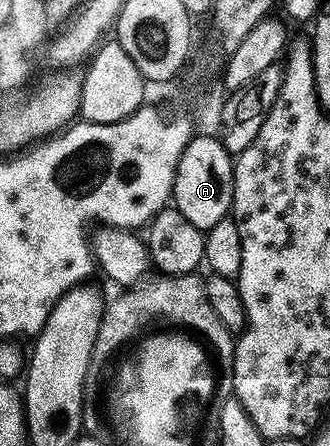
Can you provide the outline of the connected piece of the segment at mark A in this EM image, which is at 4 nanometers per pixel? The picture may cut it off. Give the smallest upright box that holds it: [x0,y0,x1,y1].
[172,134,235,233]

